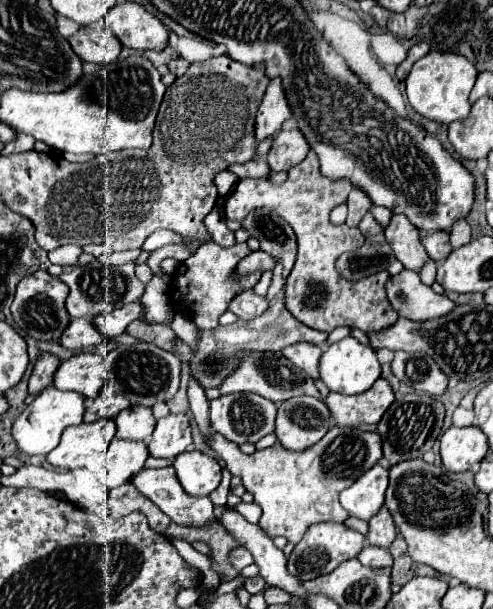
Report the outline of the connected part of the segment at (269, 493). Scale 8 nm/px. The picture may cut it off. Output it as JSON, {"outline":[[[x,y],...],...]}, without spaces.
{"outline":[[[332,427],[316,445],[300,453],[272,445],[246,455],[236,443],[218,433],[204,435],[204,441],[224,459],[226,469],[242,479],[242,485],[252,493],[254,503],[262,507],[258,525],[268,533],[268,537],[274,539],[282,535],[292,543],[298,543],[314,523],[344,521],[348,513],[338,503],[338,493],[360,479],[366,469],[372,469],[372,465],[382,457],[380,435],[356,427]]]}

